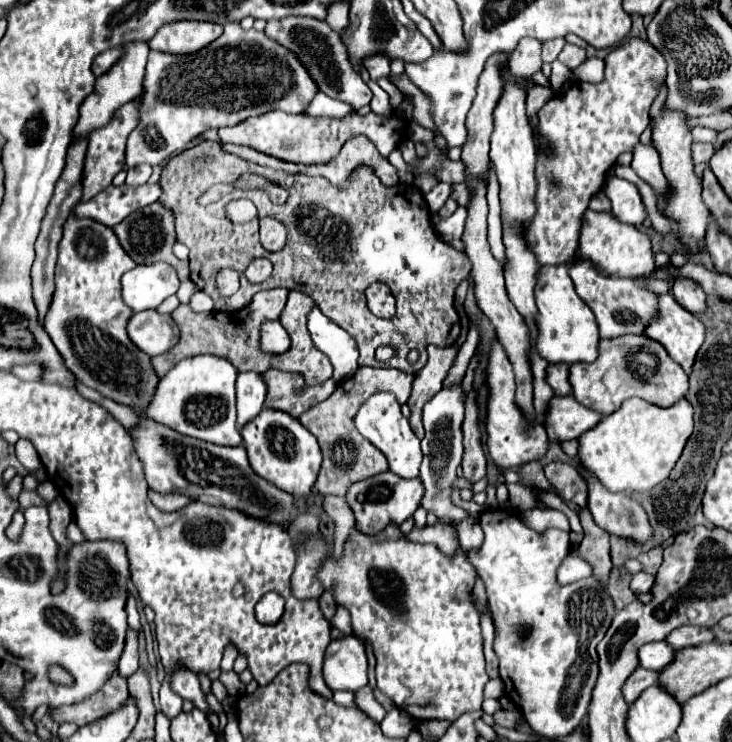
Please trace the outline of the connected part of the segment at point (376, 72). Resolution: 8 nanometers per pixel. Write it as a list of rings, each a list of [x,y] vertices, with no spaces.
[[[370,55],[364,59],[366,69],[370,73],[370,79],[378,81],[380,77],[388,77],[390,75],[390,59],[386,55]]]

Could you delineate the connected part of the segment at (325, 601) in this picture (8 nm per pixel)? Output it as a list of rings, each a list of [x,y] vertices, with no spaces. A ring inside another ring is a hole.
[[[331,591],[323,592],[322,596],[319,598],[319,605],[324,617],[330,622],[330,619],[333,617],[337,609]]]

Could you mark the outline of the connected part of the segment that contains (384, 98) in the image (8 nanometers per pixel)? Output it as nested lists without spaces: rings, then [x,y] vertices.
[[[370,80],[367,85],[373,93],[370,108],[379,116],[391,117],[395,109],[391,106],[388,94],[374,81]]]

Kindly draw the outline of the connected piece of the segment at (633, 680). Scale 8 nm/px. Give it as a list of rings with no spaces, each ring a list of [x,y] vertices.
[[[638,667],[638,671],[634,671],[634,675],[630,675],[630,679],[626,681],[626,687],[622,689],[622,693],[626,695],[626,703],[632,705],[646,687],[650,687],[658,681],[658,675],[660,675],[658,671],[648,671],[644,667]]]

